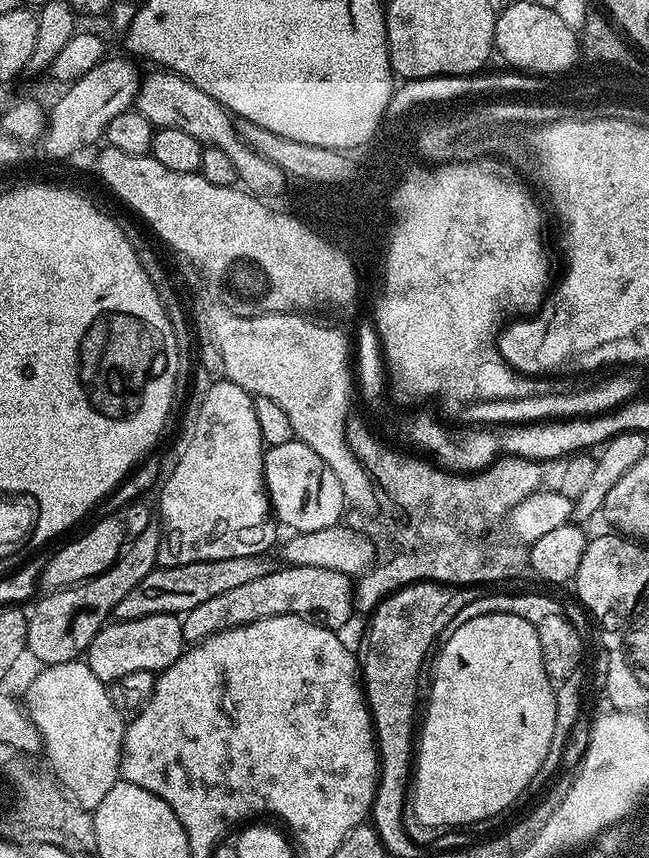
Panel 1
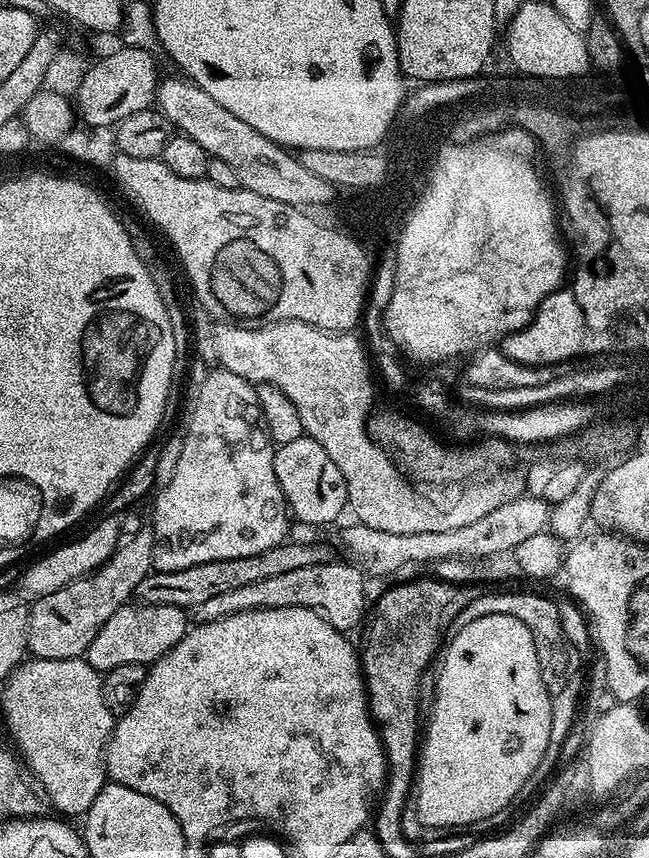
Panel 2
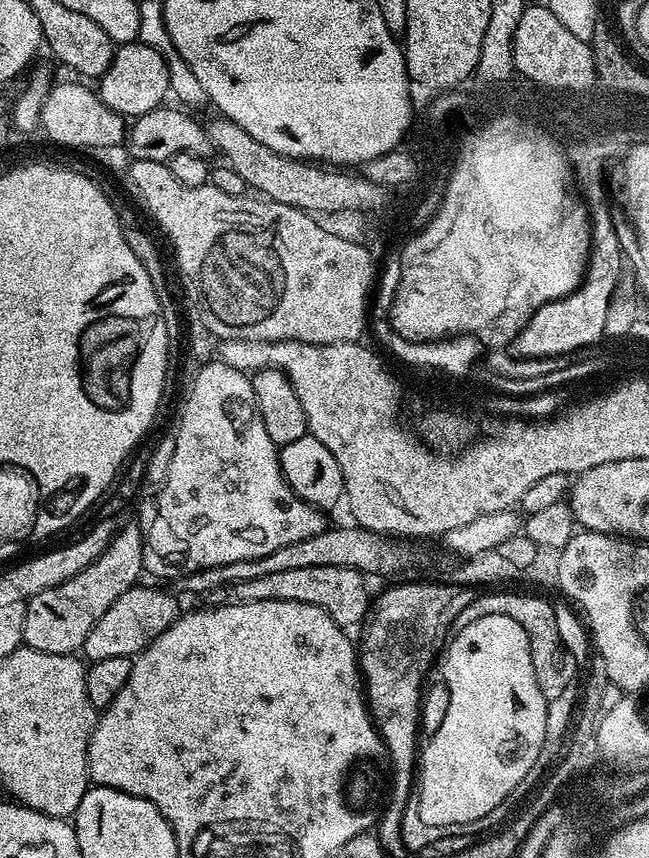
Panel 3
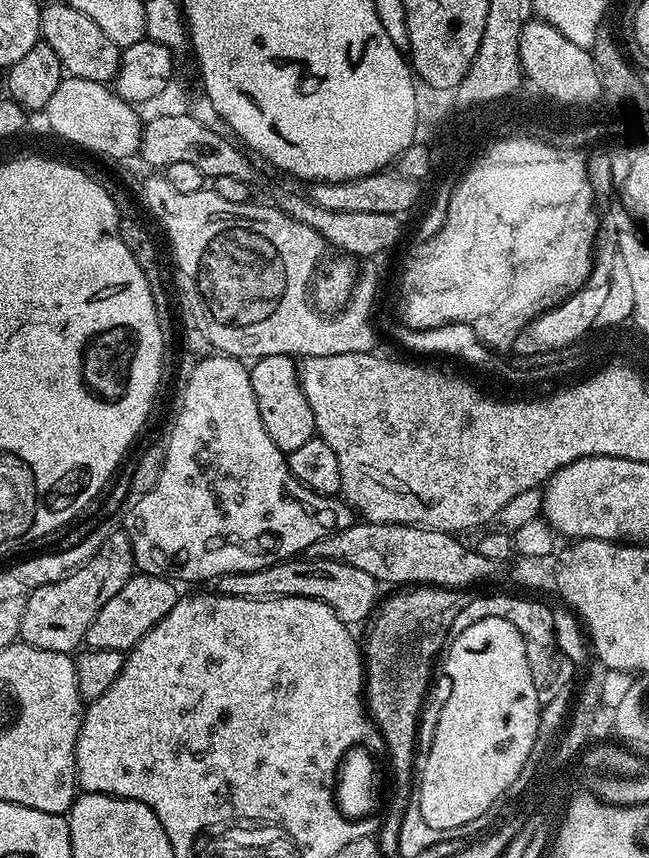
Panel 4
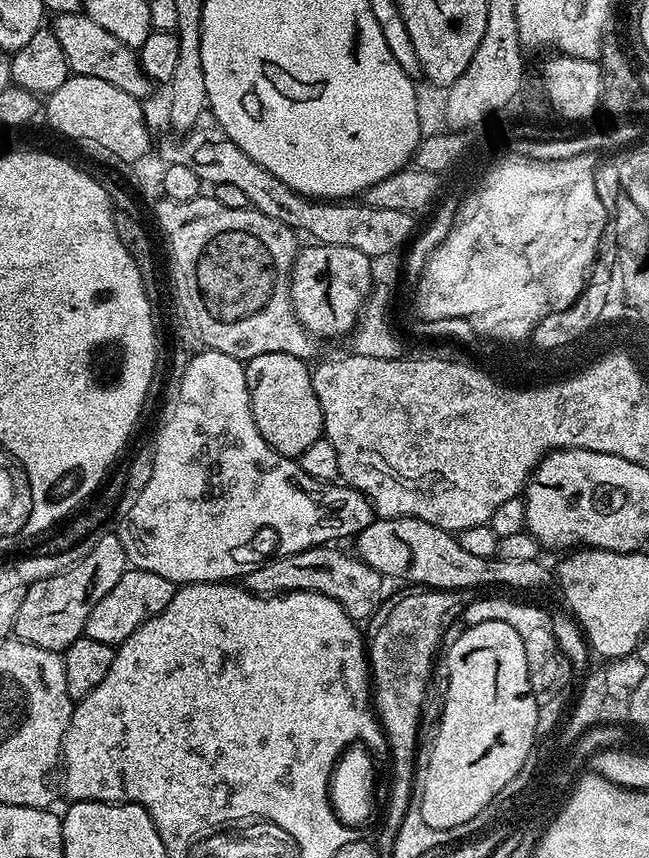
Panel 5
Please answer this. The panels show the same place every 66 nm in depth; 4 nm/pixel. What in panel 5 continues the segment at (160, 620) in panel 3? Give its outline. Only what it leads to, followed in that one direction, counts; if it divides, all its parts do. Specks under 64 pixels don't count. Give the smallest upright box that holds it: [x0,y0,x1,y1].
[84,567,177,645]

